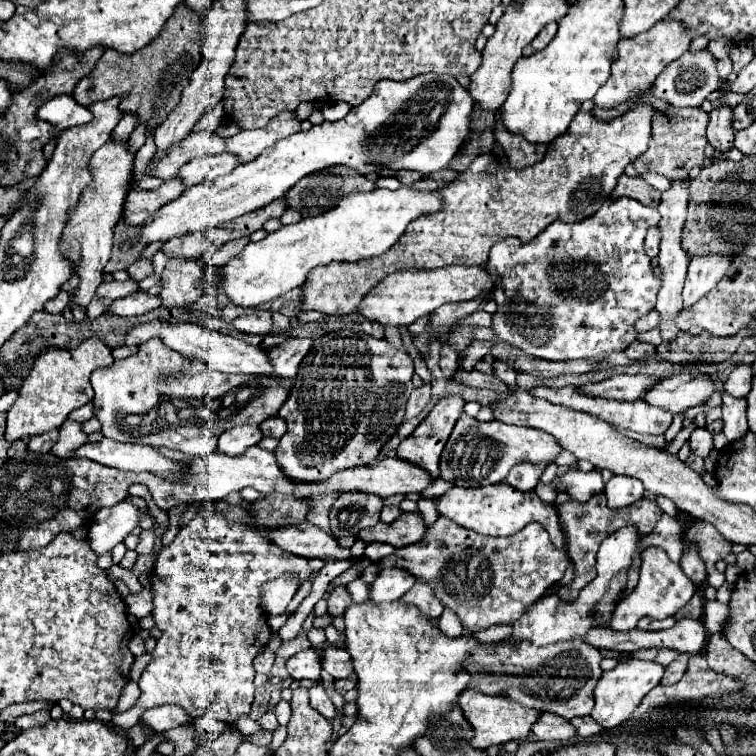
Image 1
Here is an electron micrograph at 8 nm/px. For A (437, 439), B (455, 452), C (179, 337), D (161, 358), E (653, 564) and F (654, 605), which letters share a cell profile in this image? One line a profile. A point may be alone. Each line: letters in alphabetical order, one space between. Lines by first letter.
A
B
C
D
E F

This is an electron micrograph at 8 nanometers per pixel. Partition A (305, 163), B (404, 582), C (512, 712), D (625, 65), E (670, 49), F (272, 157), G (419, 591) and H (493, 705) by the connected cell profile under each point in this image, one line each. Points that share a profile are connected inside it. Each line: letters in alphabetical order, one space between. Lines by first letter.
A F
B
C H
D E
G

